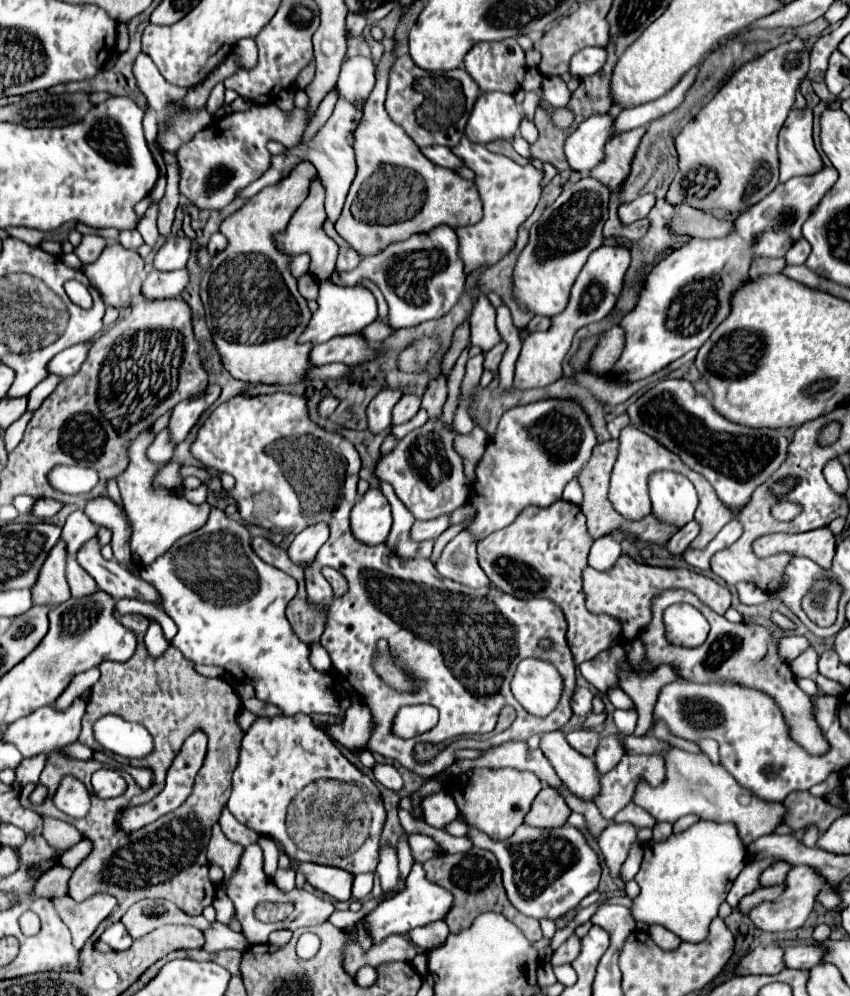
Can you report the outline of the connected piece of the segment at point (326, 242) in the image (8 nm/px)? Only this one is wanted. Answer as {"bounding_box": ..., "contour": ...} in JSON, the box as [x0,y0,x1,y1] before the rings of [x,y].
{"bounding_box":[276,180,338,280],"contour":[[[314,180],[312,182],[312,188],[310,188],[310,194],[308,198],[298,206],[298,210],[294,212],[286,232],[280,232],[276,236],[276,242],[280,244],[280,248],[286,252],[286,254],[302,254],[302,252],[308,252],[312,256],[312,262],[310,262],[310,274],[316,276],[318,280],[324,280],[324,278],[330,278],[332,272],[334,272],[334,266],[336,266],[336,256],[338,256],[338,246],[332,238],[328,238],[322,230],[322,222],[326,220],[326,214],[324,214],[324,188],[320,184],[320,180]]]}

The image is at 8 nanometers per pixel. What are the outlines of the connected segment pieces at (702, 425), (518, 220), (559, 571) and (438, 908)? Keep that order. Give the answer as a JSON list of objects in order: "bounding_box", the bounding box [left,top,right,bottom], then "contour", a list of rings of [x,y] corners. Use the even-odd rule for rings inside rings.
[{"bounding_box":[628,380,788,508],"contour":[[[662,380],[628,406],[632,426],[678,454],[682,462],[702,474],[730,508],[742,508],[752,492],[786,460],[788,440],[772,428],[746,428],[720,416],[708,396],[700,396],[688,380]]]},{"bounding_box":[452,136,542,274],"contour":[[[466,136],[458,146],[452,148],[452,152],[474,172],[474,186],[478,188],[480,200],[484,204],[484,218],[480,222],[456,228],[460,260],[464,262],[464,272],[470,274],[484,264],[494,266],[512,250],[518,226],[534,212],[540,200],[542,172],[532,164],[520,166],[504,154],[494,154],[484,144],[470,142]]]},{"bounding_box":[478,500,620,664],"contour":[[[558,500],[556,504],[552,504],[548,508],[526,508],[526,512],[522,512],[508,528],[492,532],[492,536],[484,538],[478,544],[480,568],[486,572],[486,576],[492,580],[492,584],[496,588],[500,588],[506,594],[518,596],[518,598],[532,598],[532,596],[550,598],[552,602],[556,602],[562,608],[562,612],[568,620],[566,638],[568,638],[568,644],[570,644],[576,664],[594,658],[600,650],[606,650],[620,640],[620,624],[614,618],[590,614],[584,606],[582,570],[588,566],[586,560],[588,560],[590,546],[592,546],[592,538],[586,532],[584,514],[580,512],[580,508],[576,504],[570,504],[564,500]]]},{"bounding_box":[362,864,452,944],"contour":[[[414,864],[410,876],[406,878],[404,892],[396,894],[390,900],[384,900],[376,910],[372,910],[368,916],[364,916],[362,924],[364,924],[364,930],[368,932],[368,936],[372,938],[372,944],[378,944],[380,940],[388,938],[390,934],[406,934],[408,930],[412,930],[416,926],[424,926],[434,920],[442,920],[446,916],[446,912],[450,910],[450,906],[452,906],[452,894],[448,890],[440,888],[438,884],[428,882],[423,865]]]}]

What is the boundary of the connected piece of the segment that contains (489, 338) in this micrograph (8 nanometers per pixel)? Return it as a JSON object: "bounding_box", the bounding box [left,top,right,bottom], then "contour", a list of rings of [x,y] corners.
{"bounding_box":[470,296,502,352],"contour":[[[480,296],[470,314],[470,336],[472,344],[480,346],[484,352],[494,348],[502,340],[494,320],[496,320],[496,310],[492,308],[486,296]]]}

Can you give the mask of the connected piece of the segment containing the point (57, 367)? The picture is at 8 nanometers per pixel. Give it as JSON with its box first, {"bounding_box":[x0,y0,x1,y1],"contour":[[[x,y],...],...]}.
{"bounding_box":[48,344,88,378],"contour":[[[76,344],[76,346],[66,348],[64,352],[56,354],[48,362],[48,374],[56,374],[58,378],[68,378],[76,374],[82,362],[86,360],[86,354],[88,354],[88,344]]]}

